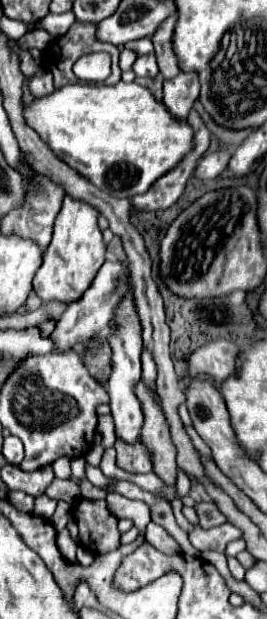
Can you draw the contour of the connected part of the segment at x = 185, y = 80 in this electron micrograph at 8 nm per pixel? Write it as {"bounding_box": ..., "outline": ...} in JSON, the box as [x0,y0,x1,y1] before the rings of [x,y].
{"bounding_box":[164,72,200,118],"outline":[[[182,72],[172,80],[164,80],[164,102],[168,104],[168,110],[176,114],[176,118],[186,118],[194,100],[200,94],[200,82],[198,74]]]}

